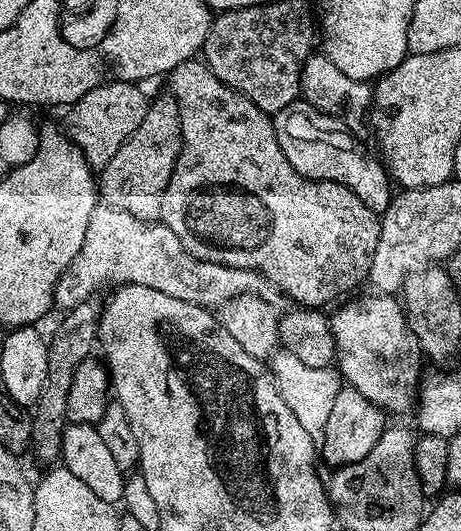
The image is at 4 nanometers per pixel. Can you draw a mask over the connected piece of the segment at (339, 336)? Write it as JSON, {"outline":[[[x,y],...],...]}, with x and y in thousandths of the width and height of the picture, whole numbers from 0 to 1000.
{"outline":[[[800,554],[742,576],[714,599],[729,687],[744,716],[831,776],[876,785],[896,776],[911,721],[915,663],[883,612],[870,569],[844,554]]]}

